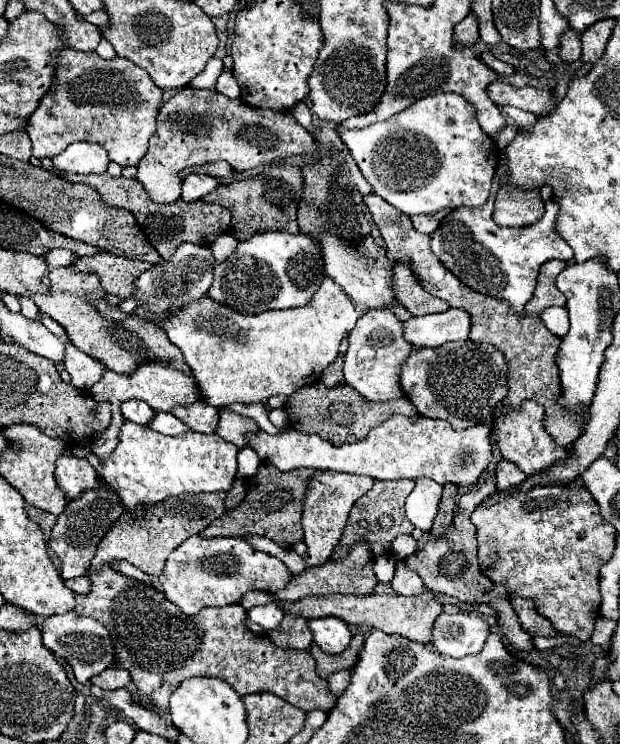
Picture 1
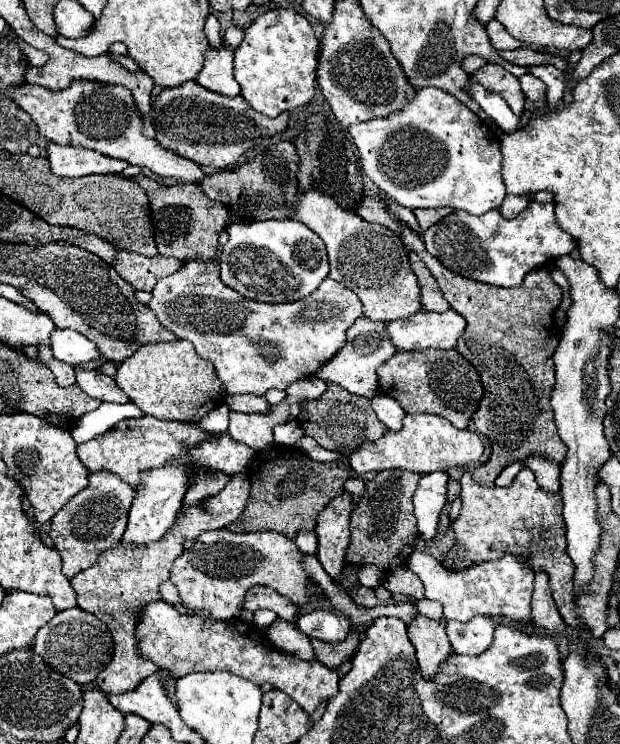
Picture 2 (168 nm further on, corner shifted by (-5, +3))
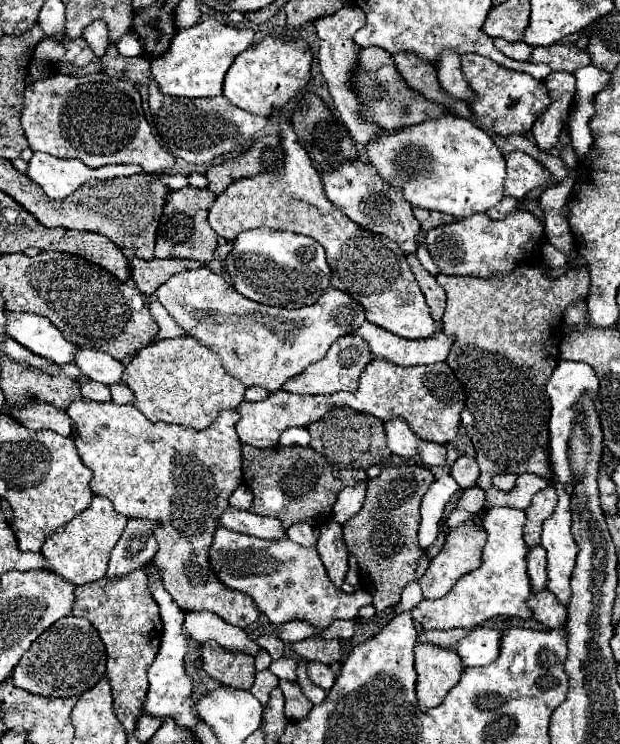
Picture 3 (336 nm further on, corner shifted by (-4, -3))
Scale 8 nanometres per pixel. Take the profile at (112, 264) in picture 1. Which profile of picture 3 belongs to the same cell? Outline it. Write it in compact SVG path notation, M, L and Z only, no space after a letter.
M134 259L130 263L132 269L132 279L136 287L144 295L152 295L162 283L166 283L172 275L204 267L200 261L190 261L190 259Z

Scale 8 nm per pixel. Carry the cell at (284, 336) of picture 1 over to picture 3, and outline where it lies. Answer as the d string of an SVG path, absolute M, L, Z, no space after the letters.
M208 267L170 277L158 287L156 297L182 329L220 355L232 377L238 377L246 387L260 385L270 393L278 391L290 377L302 373L310 363L320 361L338 337L354 333L366 321L362 305L334 287L326 289L318 303L308 307L268 307L242 297L224 277L212 273Z

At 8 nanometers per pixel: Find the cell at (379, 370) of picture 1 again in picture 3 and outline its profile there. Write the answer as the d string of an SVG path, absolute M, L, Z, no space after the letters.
M344 335L338 337L338 341L334 341L334 345L328 349L326 357L322 357L322 361L316 361L314 365L308 365L298 377L290 379L282 389L286 389L288 393L300 393L300 395L330 395L330 393L338 393L338 391L356 391L358 389L358 379L362 369L370 363L372 353L368 351L366 343L356 337L356 335Z

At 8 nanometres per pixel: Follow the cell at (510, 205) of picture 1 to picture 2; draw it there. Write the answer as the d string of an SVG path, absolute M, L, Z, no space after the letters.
M507 195L499 211L505 219L513 219L521 211L525 211L529 207L529 203L531 203L531 195Z

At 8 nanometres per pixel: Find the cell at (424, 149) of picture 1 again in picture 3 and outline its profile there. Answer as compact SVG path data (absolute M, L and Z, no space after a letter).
M444 115L414 127L402 127L366 145L366 155L380 177L402 187L404 199L410 201L412 207L464 219L488 211L504 197L506 161L496 143L468 119Z

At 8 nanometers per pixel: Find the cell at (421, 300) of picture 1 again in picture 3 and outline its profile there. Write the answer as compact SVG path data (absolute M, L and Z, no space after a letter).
M416 255L408 257L408 265L410 265L410 269L412 269L412 273L414 273L414 277L416 277L416 281L418 281L420 289L424 293L424 297L426 297L426 303L432 309L432 319L440 323L444 307L446 307L446 293L444 293L444 289L438 285L438 281L430 273L426 273L426 269L420 265Z

